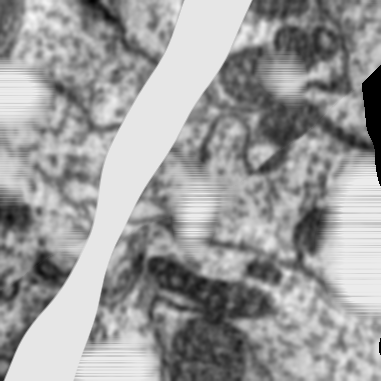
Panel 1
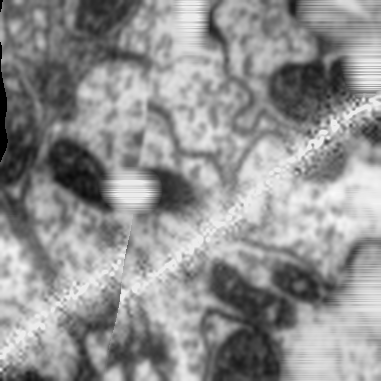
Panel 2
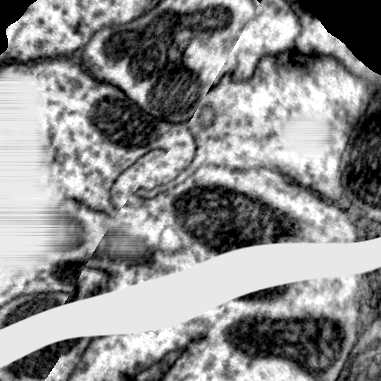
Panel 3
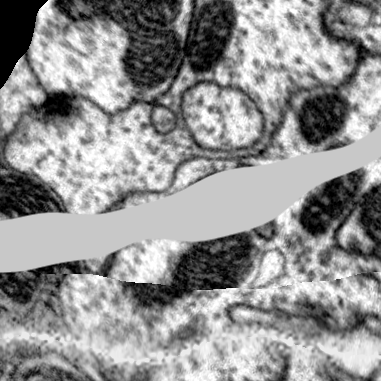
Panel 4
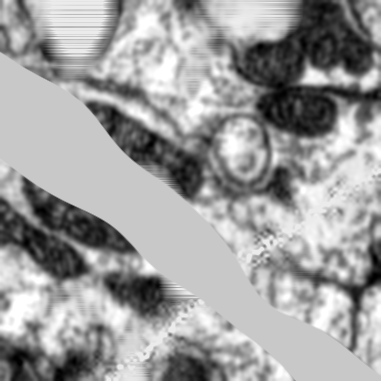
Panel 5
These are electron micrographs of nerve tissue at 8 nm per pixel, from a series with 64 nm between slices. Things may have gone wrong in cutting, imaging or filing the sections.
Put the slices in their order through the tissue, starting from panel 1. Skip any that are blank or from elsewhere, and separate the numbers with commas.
1, 2, 4, 3, 5

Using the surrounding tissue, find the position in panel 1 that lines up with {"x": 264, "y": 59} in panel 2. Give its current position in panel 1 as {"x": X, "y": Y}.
{"x": 161, "y": 24}

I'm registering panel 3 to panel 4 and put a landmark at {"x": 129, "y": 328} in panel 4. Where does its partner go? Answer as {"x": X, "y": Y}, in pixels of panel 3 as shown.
{"x": 305, "y": 291}

